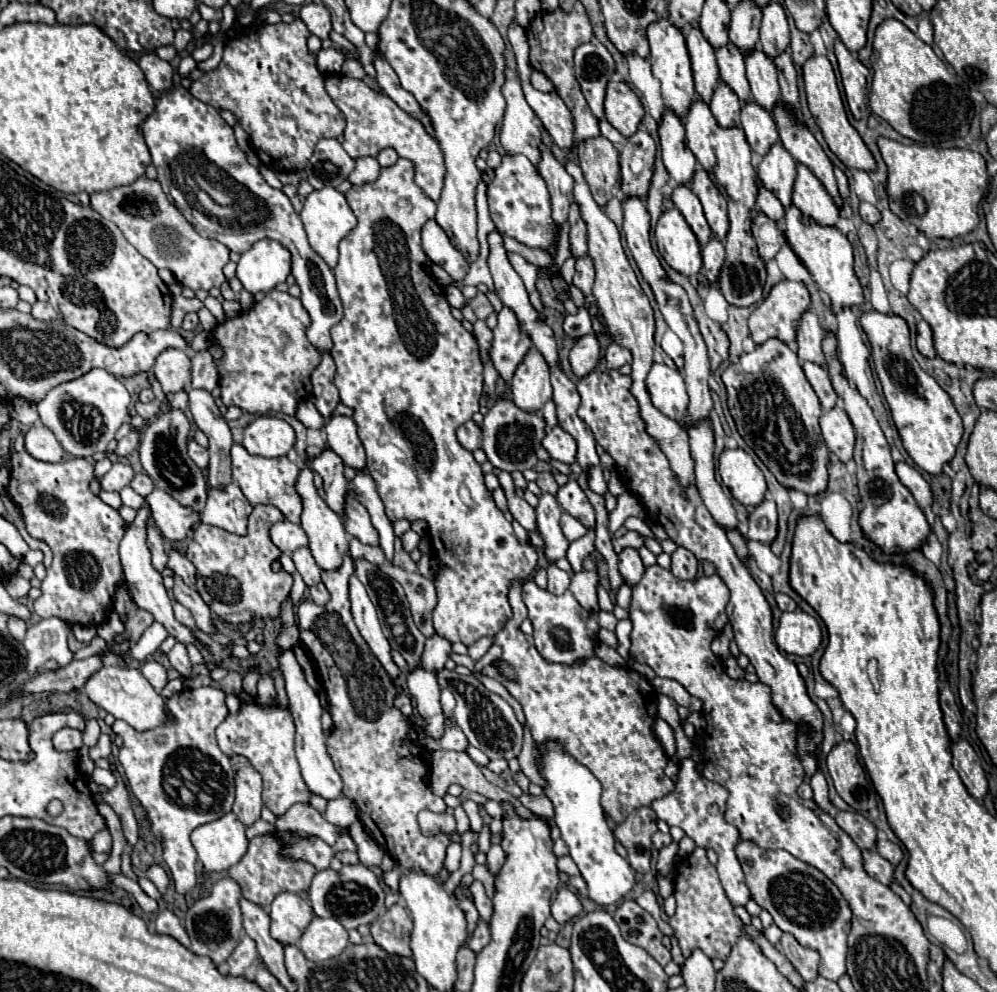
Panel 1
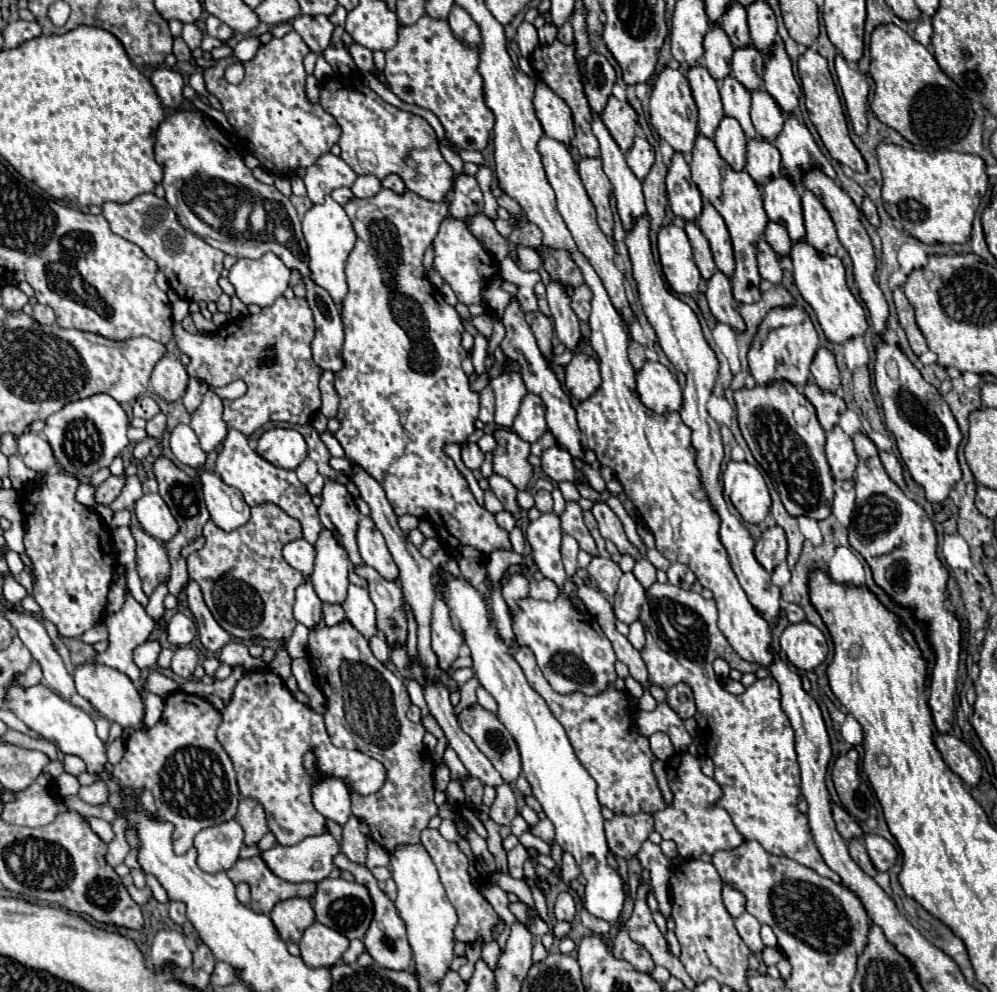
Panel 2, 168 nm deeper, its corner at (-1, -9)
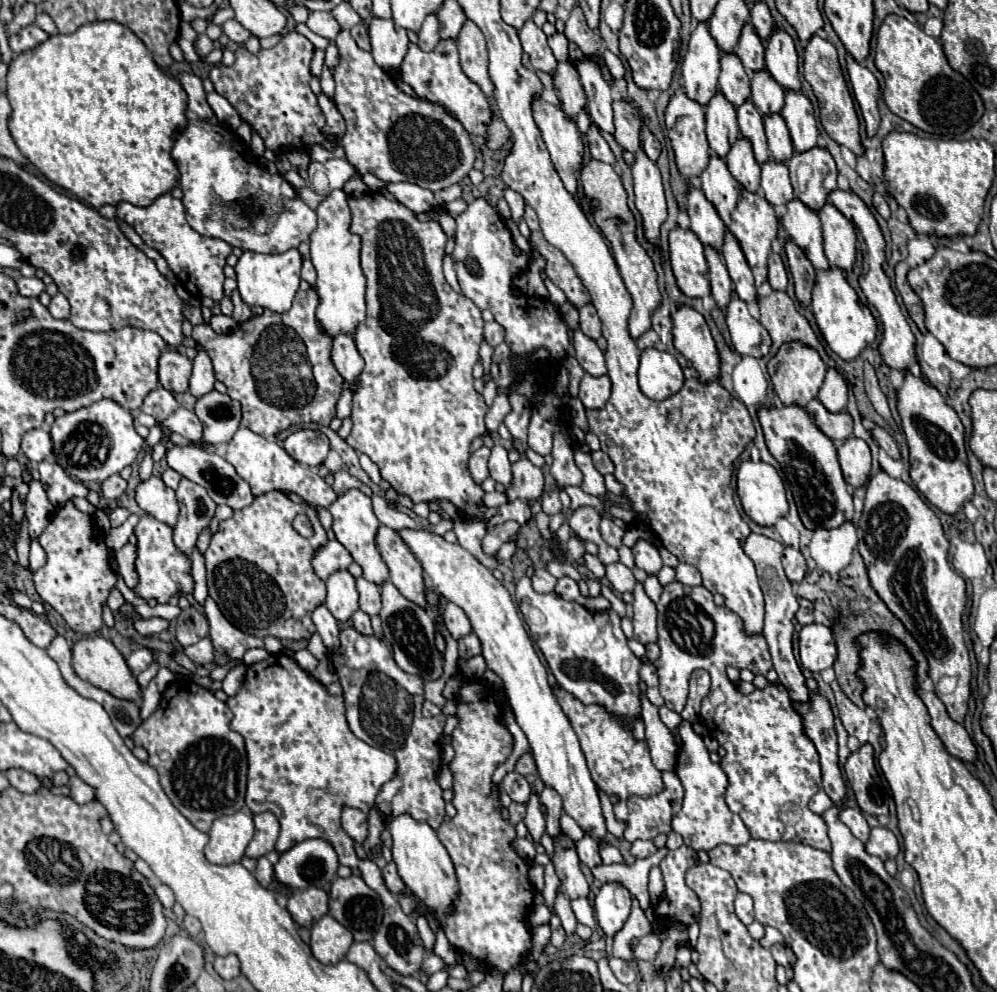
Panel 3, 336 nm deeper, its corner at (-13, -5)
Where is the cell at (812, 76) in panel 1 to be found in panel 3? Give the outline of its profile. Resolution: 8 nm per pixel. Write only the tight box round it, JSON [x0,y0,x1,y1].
[805,36,863,156]

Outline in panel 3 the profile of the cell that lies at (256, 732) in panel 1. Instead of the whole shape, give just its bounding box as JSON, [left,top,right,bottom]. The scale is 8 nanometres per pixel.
[227,654,425,974]

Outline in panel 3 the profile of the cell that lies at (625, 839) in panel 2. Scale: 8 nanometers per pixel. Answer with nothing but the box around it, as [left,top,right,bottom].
[615,772,683,840]

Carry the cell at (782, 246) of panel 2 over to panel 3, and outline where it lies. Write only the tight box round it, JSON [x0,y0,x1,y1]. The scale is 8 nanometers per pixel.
[785,238,815,304]

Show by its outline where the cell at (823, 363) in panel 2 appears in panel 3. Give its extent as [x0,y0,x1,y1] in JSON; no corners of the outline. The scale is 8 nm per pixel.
[819,368,847,412]

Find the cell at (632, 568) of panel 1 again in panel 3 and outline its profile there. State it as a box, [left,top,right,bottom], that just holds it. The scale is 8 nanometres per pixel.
[633,582,657,644]

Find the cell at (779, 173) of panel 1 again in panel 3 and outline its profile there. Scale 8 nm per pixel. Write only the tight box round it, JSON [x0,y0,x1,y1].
[781,198,829,268]

